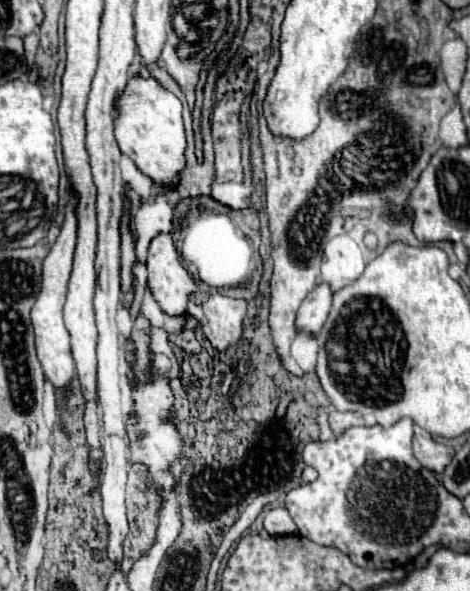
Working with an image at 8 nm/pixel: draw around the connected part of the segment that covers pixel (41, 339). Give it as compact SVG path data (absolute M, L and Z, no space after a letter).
M70 195L70 205L66 207L66 219L62 225L62 233L58 235L54 247L50 249L50 253L44 259L44 267L42 267L42 289L40 295L32 307L32 325L36 331L36 349L38 349L38 359L44 367L46 377L52 381L52 385L56 389L68 387L72 375L74 375L74 359L70 353L70 335L64 327L64 319L62 319L62 307L66 301L66 285L70 279L70 271L72 271L72 255L76 249L76 199L74 195Z

